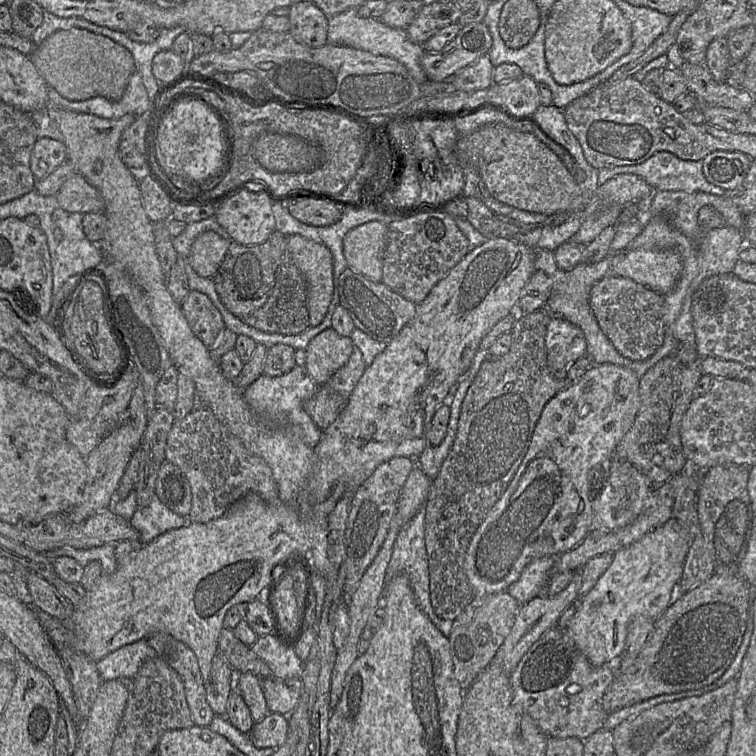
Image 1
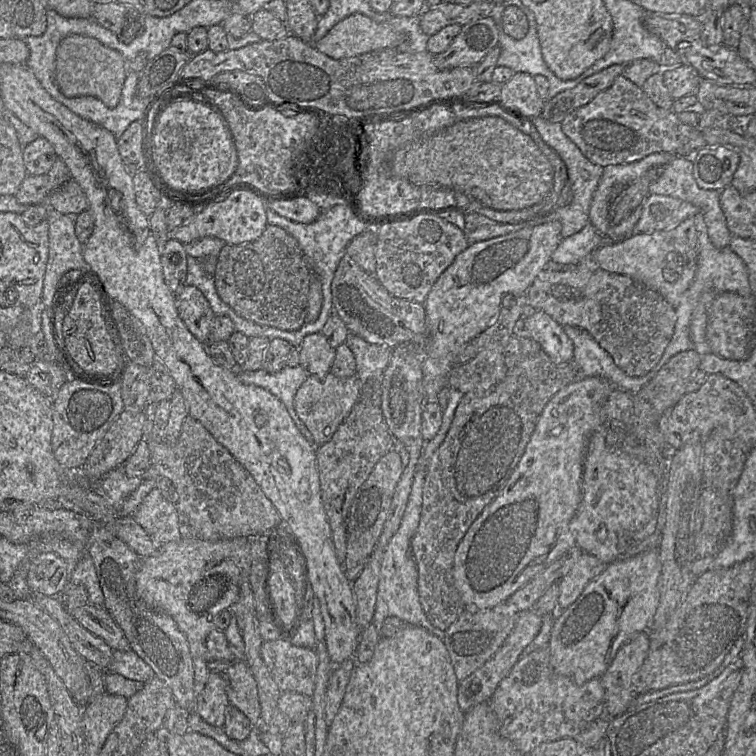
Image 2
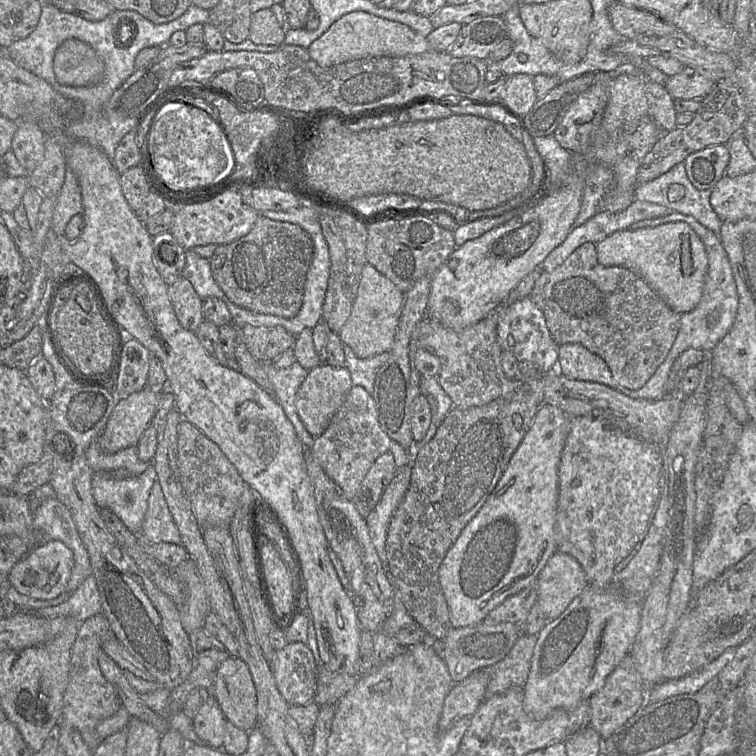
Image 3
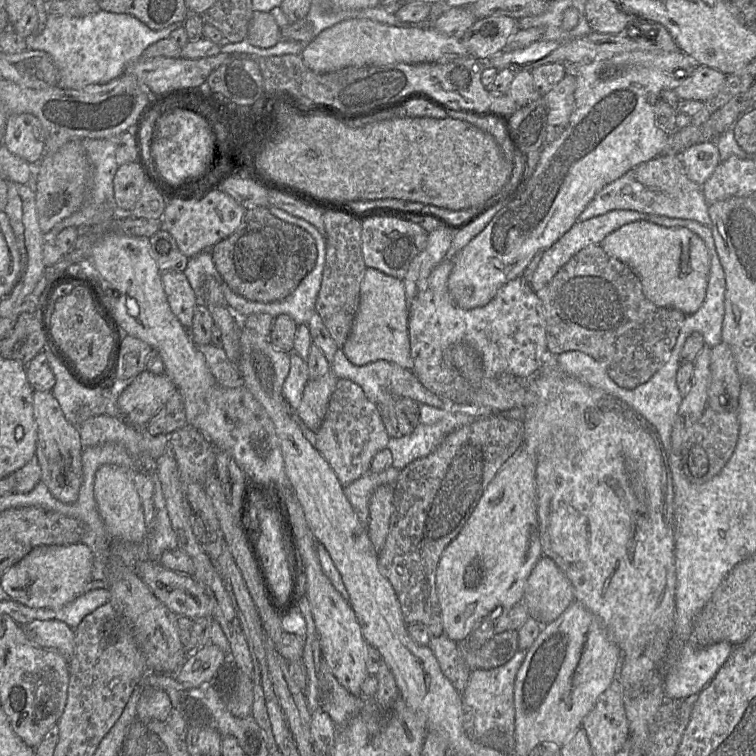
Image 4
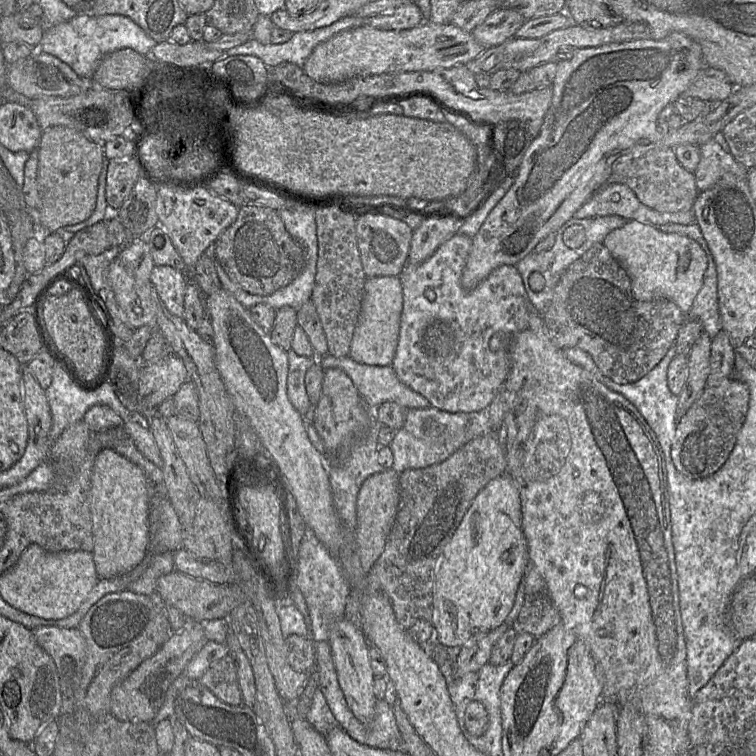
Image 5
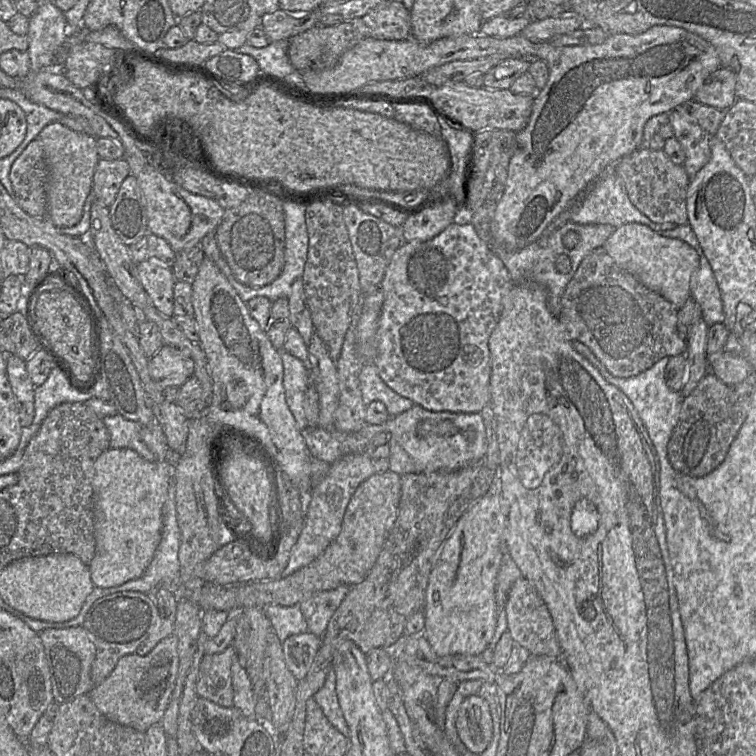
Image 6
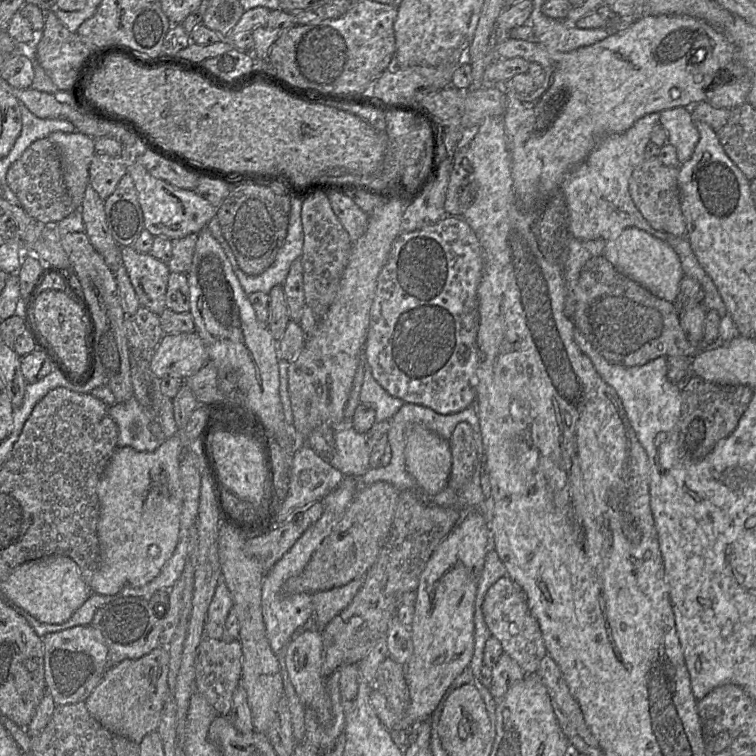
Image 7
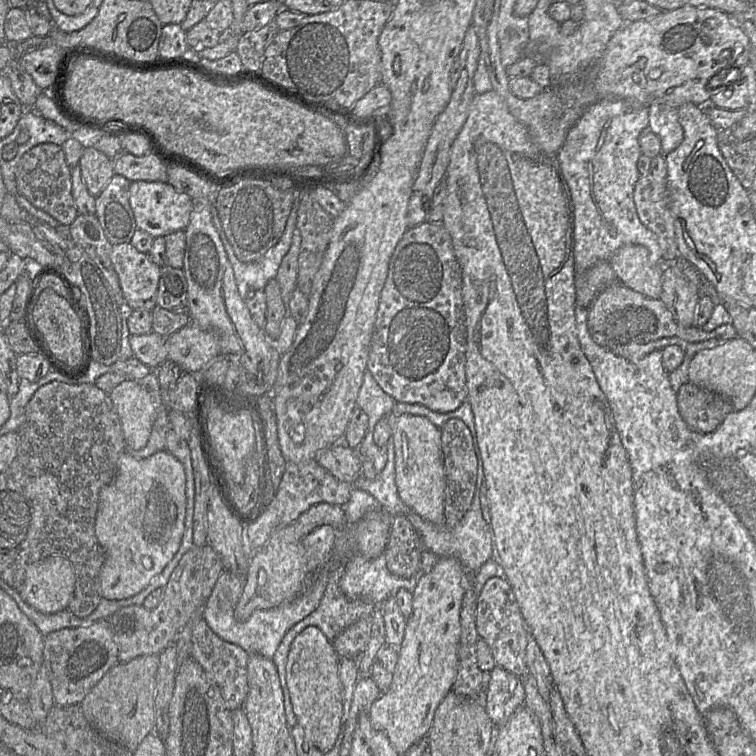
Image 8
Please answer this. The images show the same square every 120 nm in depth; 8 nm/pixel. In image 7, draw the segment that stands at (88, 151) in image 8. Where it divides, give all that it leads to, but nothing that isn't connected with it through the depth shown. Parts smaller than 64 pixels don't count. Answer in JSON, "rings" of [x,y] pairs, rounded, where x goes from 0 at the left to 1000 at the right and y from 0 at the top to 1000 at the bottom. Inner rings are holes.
{"rings":[[[126,202],[118,218],[118,243],[139,265],[151,254],[167,229],[168,220],[160,208]]]}

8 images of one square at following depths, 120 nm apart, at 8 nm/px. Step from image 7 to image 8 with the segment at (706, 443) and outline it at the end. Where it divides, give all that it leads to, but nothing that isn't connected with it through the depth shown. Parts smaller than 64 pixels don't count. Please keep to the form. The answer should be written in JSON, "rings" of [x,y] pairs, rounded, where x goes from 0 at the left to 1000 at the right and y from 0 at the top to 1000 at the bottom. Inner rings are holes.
{"rings":[[[915,505],[902,509],[896,519],[897,541],[911,566],[926,574],[946,570],[970,537],[959,525]]]}

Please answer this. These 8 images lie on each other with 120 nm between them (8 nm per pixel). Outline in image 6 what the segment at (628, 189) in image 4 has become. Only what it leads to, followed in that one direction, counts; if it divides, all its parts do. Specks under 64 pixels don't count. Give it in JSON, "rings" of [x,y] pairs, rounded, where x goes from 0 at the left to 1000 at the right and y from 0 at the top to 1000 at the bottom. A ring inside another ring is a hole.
{"rings":[[[816,214],[806,217],[794,233],[775,249],[775,255],[770,265],[758,269],[754,278],[754,291],[763,296],[804,296],[813,302],[832,295],[844,295],[858,300],[861,304],[874,308],[889,304],[896,298],[892,295],[869,296],[862,294],[856,286],[848,282],[833,266],[824,238],[815,231],[813,221]]]}

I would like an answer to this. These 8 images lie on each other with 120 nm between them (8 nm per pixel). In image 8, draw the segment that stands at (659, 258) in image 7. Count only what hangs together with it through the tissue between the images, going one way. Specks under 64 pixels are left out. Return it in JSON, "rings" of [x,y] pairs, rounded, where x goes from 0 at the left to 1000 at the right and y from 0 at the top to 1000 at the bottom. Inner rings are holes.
{"rings":[[[825,324],[808,339],[806,348],[820,374],[857,394],[872,396],[880,351],[862,347],[856,328]]]}

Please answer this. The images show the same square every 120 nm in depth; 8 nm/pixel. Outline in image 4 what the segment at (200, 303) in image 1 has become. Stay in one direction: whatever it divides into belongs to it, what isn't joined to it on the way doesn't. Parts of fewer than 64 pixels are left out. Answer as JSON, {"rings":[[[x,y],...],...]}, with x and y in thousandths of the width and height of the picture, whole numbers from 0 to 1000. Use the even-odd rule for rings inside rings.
{"rings":[[[217,360],[213,362],[216,381],[224,405],[243,434],[254,431],[261,394],[243,361]]]}

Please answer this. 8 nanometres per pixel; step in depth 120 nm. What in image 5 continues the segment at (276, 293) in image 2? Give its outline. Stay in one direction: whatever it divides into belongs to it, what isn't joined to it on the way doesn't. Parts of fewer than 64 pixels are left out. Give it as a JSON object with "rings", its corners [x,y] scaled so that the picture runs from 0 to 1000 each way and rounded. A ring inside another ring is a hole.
{"rings":[[[321,271],[310,295],[284,319],[284,339],[303,368],[335,390],[353,392],[380,378],[405,349],[403,331],[378,304],[362,276]]]}

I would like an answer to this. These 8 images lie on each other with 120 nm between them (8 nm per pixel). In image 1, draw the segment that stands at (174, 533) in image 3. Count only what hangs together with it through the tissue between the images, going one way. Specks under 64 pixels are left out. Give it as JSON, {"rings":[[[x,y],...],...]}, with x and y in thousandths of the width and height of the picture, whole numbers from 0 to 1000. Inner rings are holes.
{"rings":[[[204,655],[193,671],[183,671],[172,688],[173,696],[184,705],[184,718],[190,721],[222,701],[239,698],[251,689],[228,677]]]}

